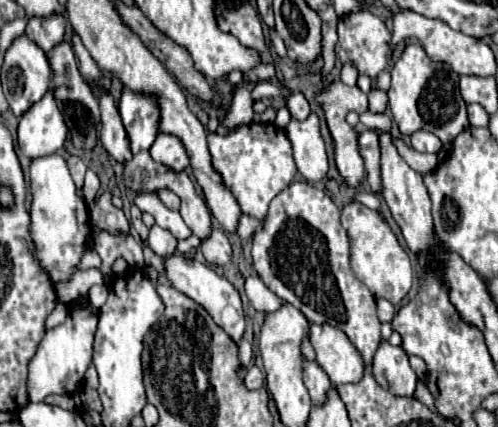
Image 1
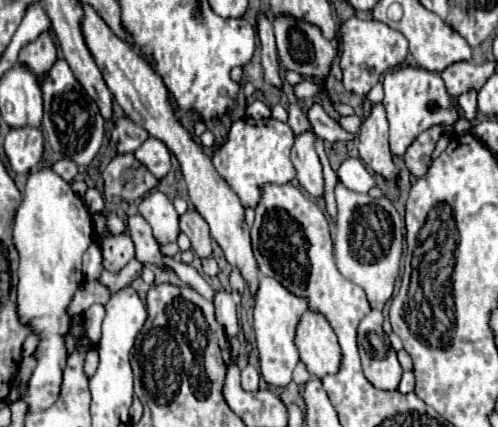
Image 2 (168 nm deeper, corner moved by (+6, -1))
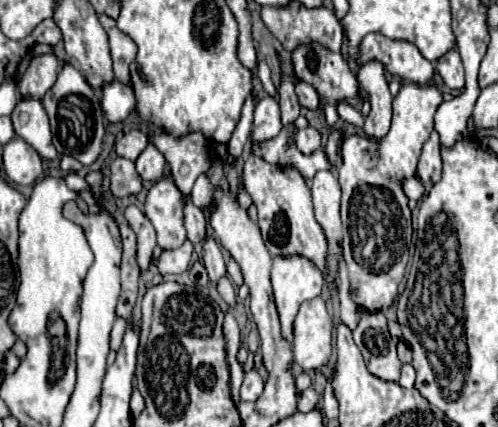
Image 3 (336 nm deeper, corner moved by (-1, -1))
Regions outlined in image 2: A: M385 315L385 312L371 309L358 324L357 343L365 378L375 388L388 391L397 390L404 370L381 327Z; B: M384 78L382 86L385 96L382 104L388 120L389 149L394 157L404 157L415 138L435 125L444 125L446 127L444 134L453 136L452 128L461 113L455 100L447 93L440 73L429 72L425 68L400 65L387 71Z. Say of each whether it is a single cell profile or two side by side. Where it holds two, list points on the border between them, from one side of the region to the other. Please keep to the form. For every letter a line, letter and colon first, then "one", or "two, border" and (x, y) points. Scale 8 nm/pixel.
A: one
B: one

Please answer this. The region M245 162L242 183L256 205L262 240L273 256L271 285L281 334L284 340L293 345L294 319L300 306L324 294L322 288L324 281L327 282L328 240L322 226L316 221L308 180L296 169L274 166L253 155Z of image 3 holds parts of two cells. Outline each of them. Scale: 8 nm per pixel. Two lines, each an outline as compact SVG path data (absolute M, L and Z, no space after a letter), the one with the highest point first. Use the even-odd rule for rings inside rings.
M253 155L245 162L242 183L251 196L252 203L256 205L257 224L270 255L285 258L300 255L325 275L328 240L322 226L316 221L308 180L305 180L296 169L274 166L265 160L254 158Z
M300 255L287 258L273 257L273 266L271 268L273 299L275 299L282 337L290 345L293 345L294 319L298 315L300 306L302 306L302 303L307 303L308 300L316 299L317 296L323 296L324 281L327 282L325 275L322 275L321 272L317 271L317 268L309 263L309 260L300 257Z

